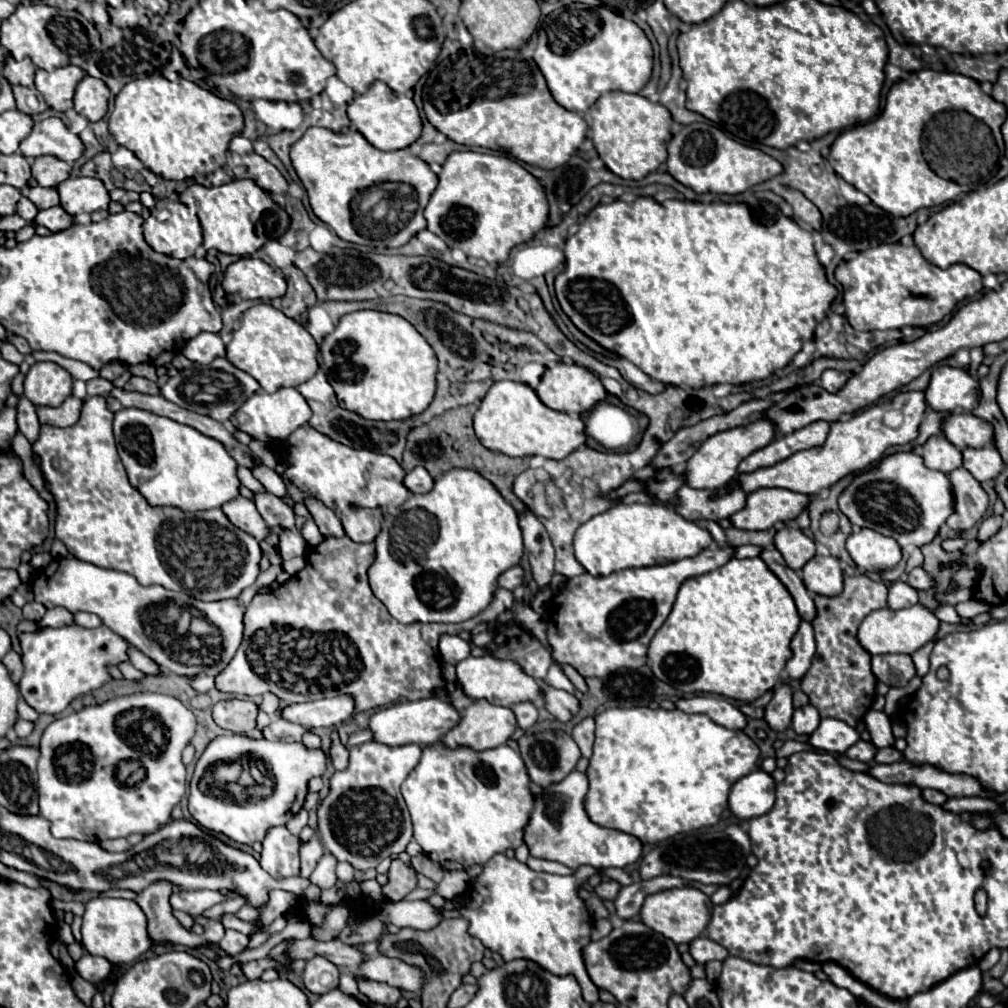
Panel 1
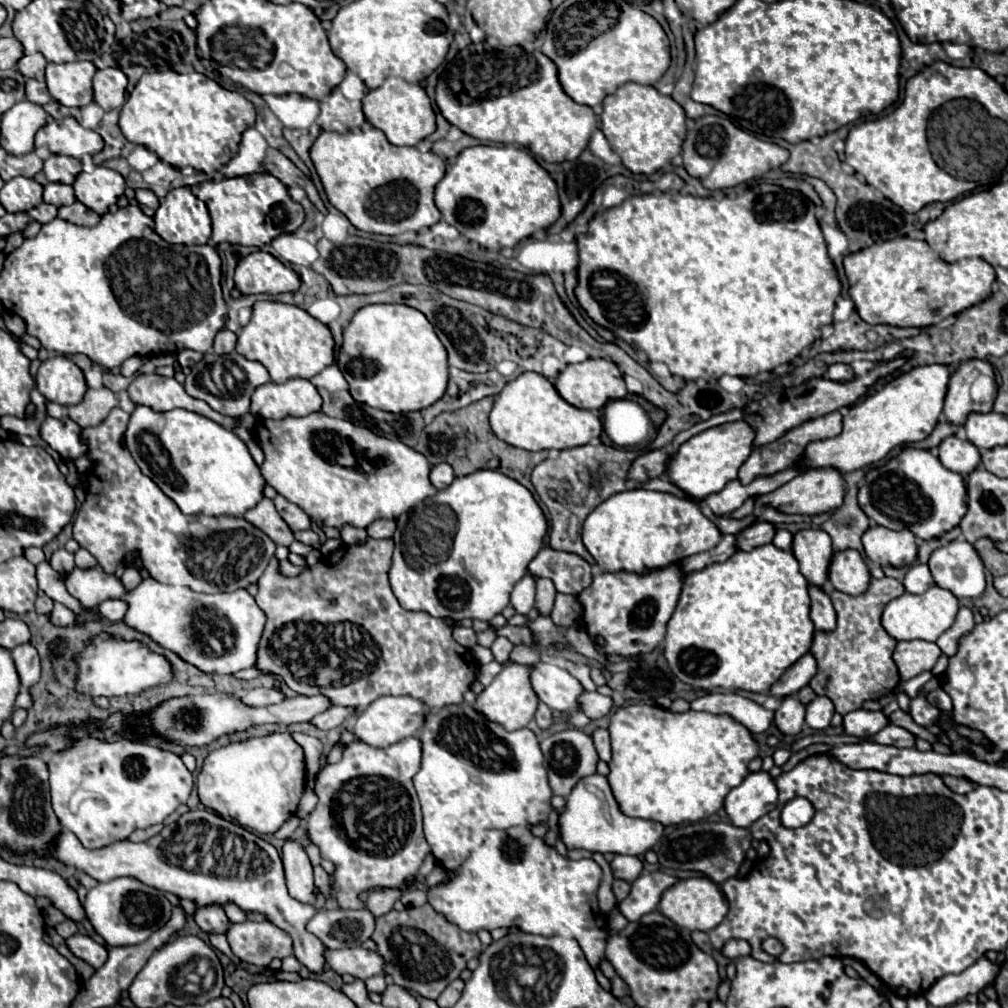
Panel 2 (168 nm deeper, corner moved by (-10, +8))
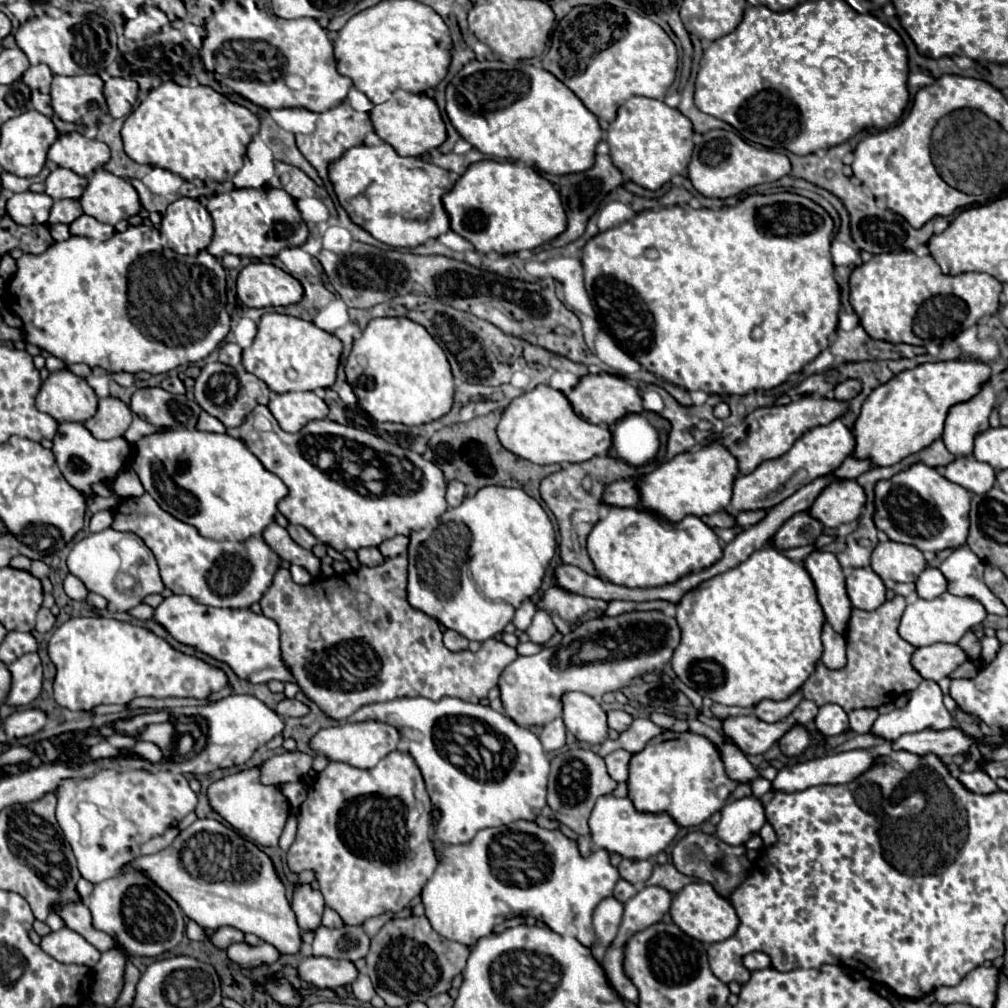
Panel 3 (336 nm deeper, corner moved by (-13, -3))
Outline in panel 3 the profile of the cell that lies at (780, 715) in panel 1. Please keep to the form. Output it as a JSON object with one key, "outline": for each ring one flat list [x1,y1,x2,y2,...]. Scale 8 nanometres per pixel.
{"outline":[[795,723,795,725,779,739,781,751,783,751,785,755,789,755,789,757,801,755,801,753,809,747,809,743,811,743,809,731,807,731,803,725,799,725,799,723]]}

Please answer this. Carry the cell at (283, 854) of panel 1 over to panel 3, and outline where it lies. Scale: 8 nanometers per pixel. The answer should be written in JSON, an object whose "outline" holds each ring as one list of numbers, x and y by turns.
{"outline":[[295,883,291,907,297,915,301,929,317,929,321,925,325,901,319,889,313,889,309,883]]}

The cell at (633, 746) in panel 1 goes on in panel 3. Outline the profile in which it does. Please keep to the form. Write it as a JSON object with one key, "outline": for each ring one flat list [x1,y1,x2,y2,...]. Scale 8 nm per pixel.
{"outline":[[663,731,653,737,643,751,631,755,627,797,643,813,667,813,679,827,697,827,727,805,739,783,733,781,723,765,719,749,703,735,685,731]]}

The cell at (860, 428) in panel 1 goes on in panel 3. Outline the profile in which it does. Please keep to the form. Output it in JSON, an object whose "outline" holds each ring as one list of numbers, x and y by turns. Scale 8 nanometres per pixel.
{"outline":[[981,361,923,363,923,365,917,365,915,369,899,373,889,383,877,387,863,403,861,415,857,417,855,427,853,427,853,435,855,435,853,457,869,459,875,467,889,467,889,465,895,465,901,459,921,451,923,447,929,447,935,439,941,437,949,407,959,403,959,401,971,399,979,391,979,387,989,379,989,375,991,375,991,367,987,363,981,363]]}

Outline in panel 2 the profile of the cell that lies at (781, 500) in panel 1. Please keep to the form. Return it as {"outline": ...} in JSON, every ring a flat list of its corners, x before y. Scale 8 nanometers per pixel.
{"outline":[[814,468,814,470,808,470,806,474,796,476,794,480,790,480,788,484,778,488,776,492,758,496,756,502,770,504,784,514,816,516,816,514,822,514,822,512,838,510,844,502,844,494,846,494,846,490,844,490,844,478,842,478,840,470,836,470,836,468]]}

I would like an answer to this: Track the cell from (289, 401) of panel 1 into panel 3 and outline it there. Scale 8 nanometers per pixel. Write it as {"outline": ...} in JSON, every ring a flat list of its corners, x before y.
{"outline":[[303,391,303,393,293,393,293,395,273,393,269,399,269,411,277,419,279,427,291,433,301,431,309,421,327,417,325,401,313,395,313,391]]}

